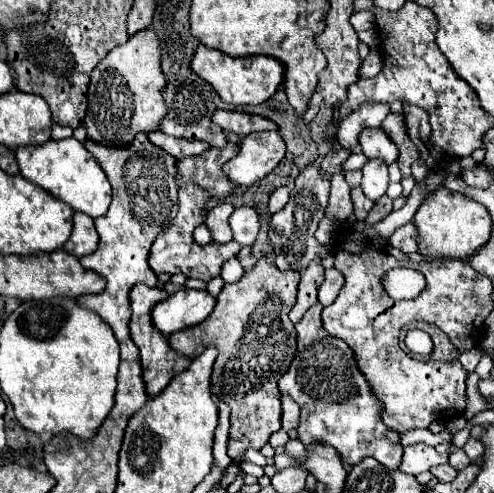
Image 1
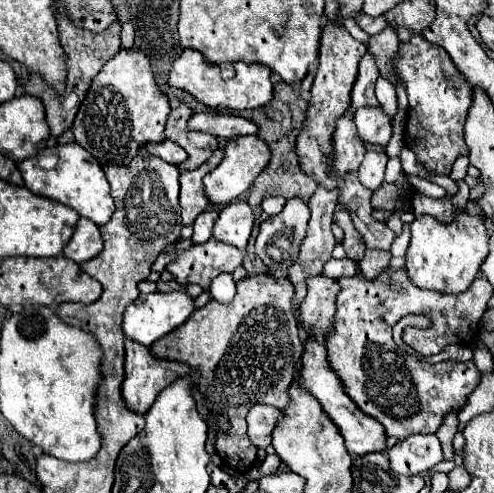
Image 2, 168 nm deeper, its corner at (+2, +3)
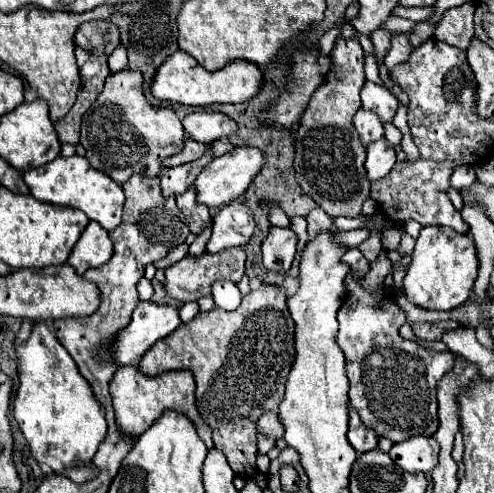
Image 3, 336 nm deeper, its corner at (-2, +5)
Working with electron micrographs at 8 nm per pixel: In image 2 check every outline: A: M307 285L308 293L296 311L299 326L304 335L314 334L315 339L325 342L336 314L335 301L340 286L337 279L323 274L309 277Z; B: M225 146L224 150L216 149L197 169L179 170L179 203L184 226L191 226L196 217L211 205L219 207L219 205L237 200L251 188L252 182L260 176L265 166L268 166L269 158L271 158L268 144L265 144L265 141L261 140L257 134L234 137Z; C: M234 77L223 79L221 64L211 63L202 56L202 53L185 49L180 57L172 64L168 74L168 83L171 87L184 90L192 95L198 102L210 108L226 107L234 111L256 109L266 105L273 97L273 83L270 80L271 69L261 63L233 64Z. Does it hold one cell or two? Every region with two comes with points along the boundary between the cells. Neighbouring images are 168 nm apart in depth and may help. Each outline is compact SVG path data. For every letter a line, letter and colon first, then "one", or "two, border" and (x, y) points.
A: one
B: two, border (224, 150), (221, 160), (202, 180), (204, 194), (212, 204)
C: one

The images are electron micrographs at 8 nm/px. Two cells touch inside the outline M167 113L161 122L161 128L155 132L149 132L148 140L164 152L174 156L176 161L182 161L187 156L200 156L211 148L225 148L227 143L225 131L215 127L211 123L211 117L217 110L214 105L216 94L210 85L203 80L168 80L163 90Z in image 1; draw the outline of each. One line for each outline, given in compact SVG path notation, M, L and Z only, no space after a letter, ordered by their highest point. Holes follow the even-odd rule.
M196 76L194 80L188 80L188 82L177 79L168 80L163 95L167 104L167 113L161 122L162 132L179 139L207 142L211 148L226 147L229 141L226 140L225 131L211 123L211 117L217 108L214 105L216 94L210 85L203 80L196 80Z
M160 129L155 132L149 132L147 135L151 144L155 144L158 148L162 148L164 152L174 156L176 161L182 161L187 156L200 156L211 147L207 142L189 141L166 135Z

